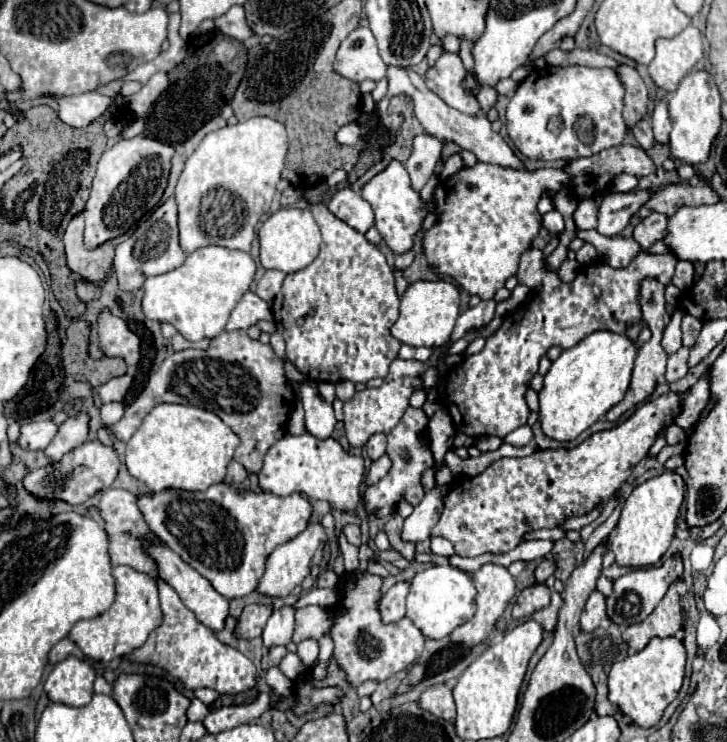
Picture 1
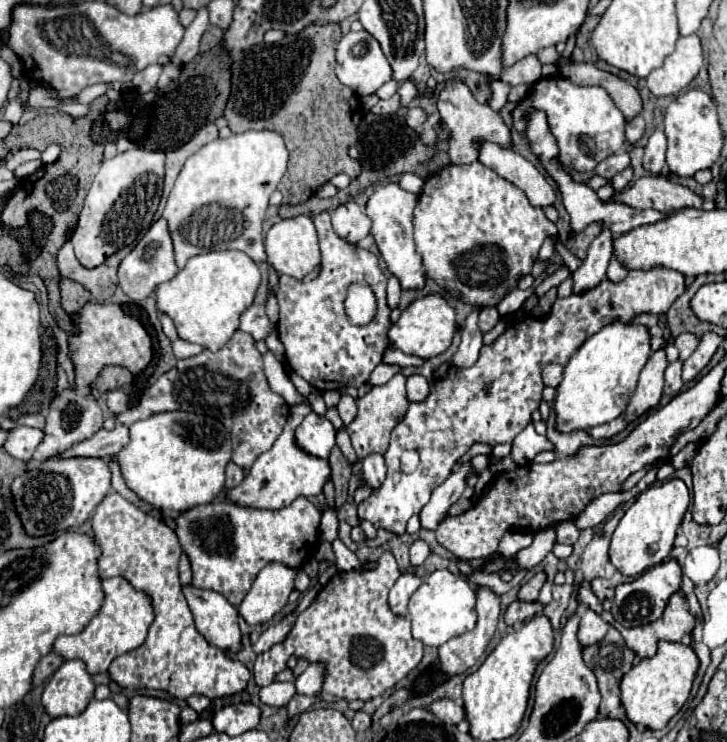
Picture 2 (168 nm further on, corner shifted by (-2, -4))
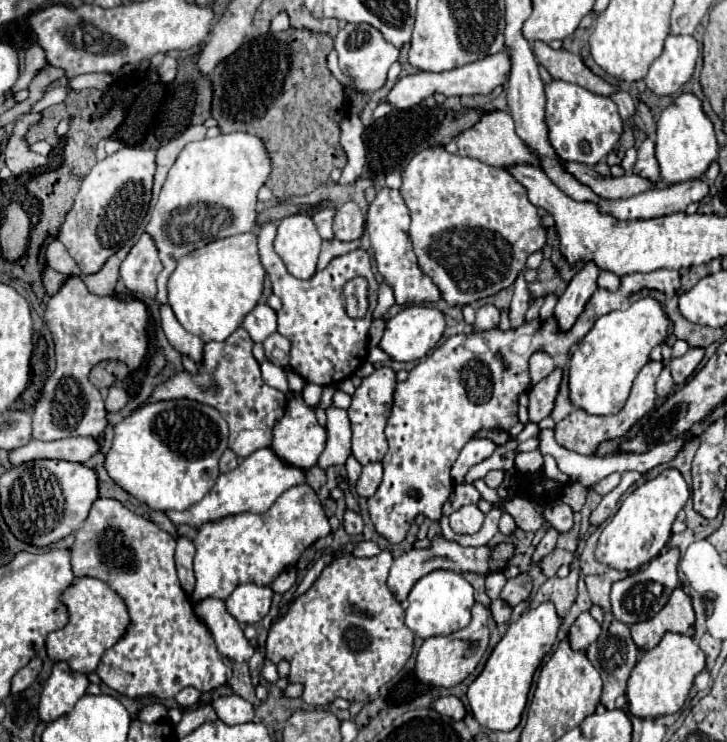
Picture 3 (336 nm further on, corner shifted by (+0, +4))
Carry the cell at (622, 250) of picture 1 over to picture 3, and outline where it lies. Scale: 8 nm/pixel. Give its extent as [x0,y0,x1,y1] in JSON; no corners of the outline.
[597,272,619,290]

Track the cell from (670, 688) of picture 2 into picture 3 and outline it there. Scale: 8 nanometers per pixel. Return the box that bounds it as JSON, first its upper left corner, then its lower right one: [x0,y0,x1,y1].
[625,632,705,718]

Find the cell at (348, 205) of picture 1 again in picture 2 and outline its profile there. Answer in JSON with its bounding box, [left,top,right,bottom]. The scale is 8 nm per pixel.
[331,200,371,244]

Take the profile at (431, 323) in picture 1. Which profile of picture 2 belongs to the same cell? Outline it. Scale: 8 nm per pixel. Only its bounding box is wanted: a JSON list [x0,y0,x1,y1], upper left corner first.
[389,294,455,360]

